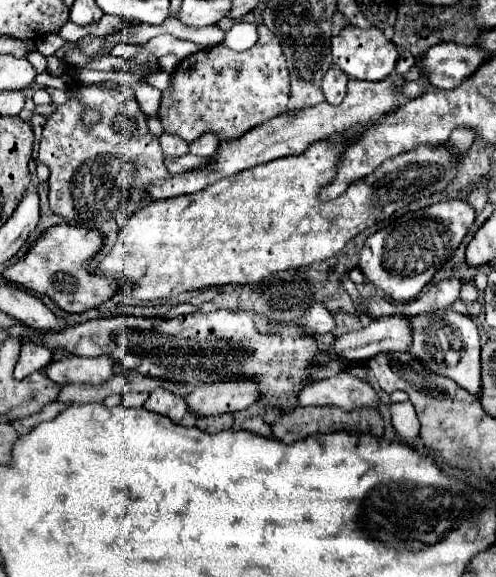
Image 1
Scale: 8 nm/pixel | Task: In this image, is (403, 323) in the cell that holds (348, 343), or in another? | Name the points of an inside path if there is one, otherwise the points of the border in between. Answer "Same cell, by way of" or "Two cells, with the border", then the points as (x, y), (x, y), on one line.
Same cell, by way of (375, 332)

